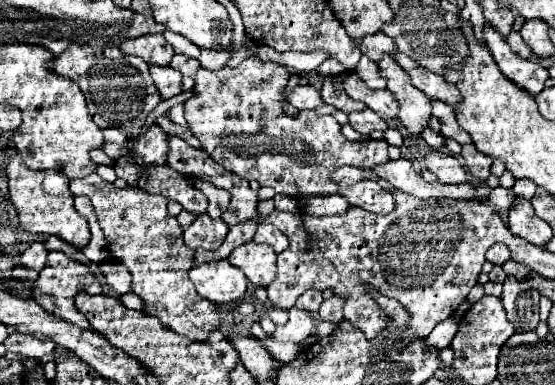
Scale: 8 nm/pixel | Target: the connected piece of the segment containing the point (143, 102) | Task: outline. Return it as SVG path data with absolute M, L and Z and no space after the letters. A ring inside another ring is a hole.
M72 45L72 49L66 49L56 57L52 63L54 73L70 77L76 81L86 95L90 117L102 127L116 127L120 129L128 139L138 137L144 129L144 123L148 115L162 103L162 97L156 89L156 85L146 79L150 75L148 65L140 57L124 55L118 47L88 47L88 45ZM110 79L142 79L138 85L128 87L110 87Z

